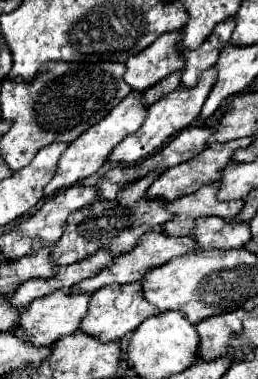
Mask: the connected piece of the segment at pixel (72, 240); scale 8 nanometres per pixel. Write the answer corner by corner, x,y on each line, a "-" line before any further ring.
147,174
145,178
139,178
137,182
131,182
125,186
125,190
119,190
115,200
97,200
77,212
73,212
63,228
61,240
57,240
51,246
51,258
57,268
69,266
77,262
77,258
85,258
89,254
95,254
97,250
109,250
113,254
129,252
133,246
137,246
137,240
147,230
165,224
173,214
165,212
165,200
145,200
145,190
151,186
151,182
159,174

